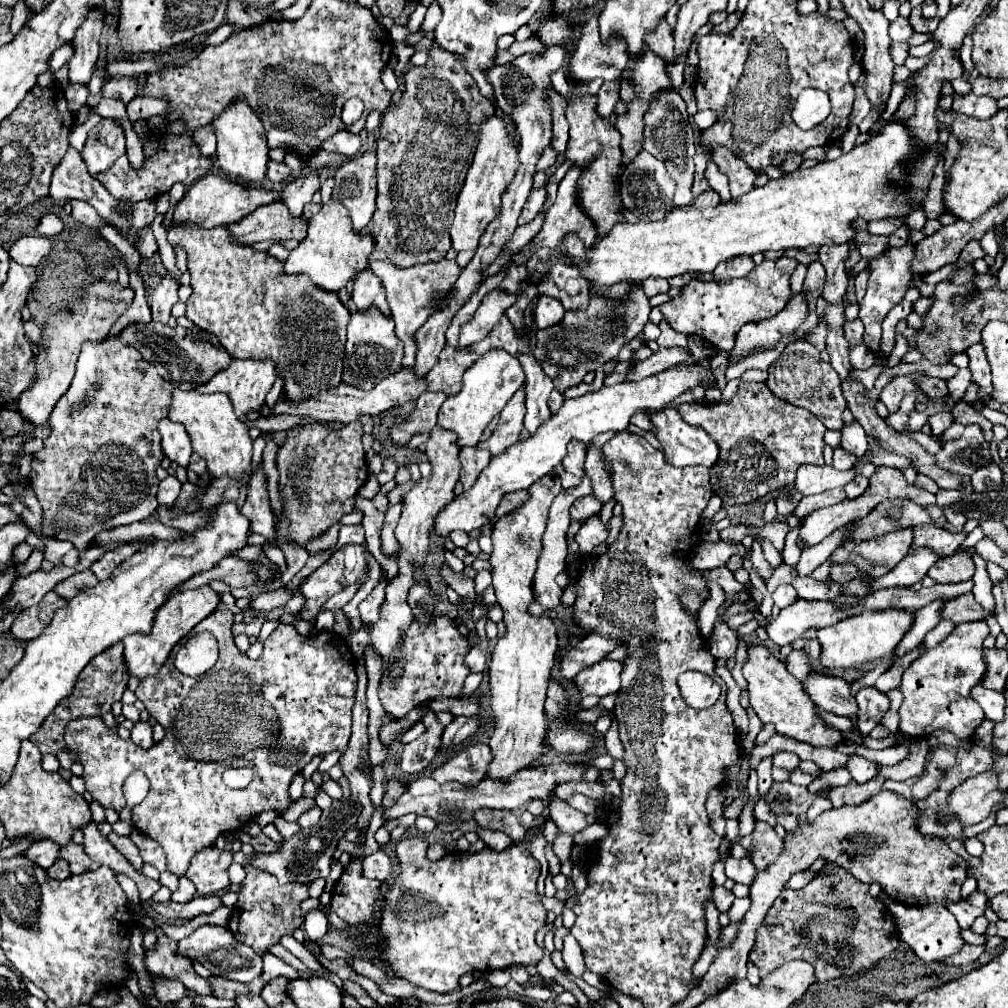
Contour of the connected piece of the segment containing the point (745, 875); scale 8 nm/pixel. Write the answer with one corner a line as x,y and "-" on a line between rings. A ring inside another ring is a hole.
732,855
726,859
724,865
724,873
728,879
732,879
734,883
742,883
742,885
750,885
754,881
756,875
756,867
752,865
752,861
748,857
744,859
734,859

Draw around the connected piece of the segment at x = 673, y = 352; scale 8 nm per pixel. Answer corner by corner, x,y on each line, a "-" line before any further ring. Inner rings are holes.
674,347
674,349
660,349
658,353
654,353
652,357
648,357
646,361
638,363
638,369
634,369
634,373
626,373
626,381
642,381
650,375
656,375
664,369
670,369
678,363
684,363
684,365
692,365
694,363
694,357
690,353
686,353
684,349
680,347

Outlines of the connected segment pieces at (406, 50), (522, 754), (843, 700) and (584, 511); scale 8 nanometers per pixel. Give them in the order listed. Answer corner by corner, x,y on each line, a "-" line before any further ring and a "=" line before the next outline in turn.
394,43
394,55
398,57
398,65
394,67
394,71
396,71
396,75
398,77
402,77
404,75
404,71
408,71
408,61
410,61
410,55
412,55
414,51
412,51
412,47
410,45
406,45
406,43
=
554,469
546,473
546,477
530,485
530,499
522,507
500,517
492,531
492,585
496,589
498,605
504,609
506,633
498,639
490,661
492,711
496,719
496,729
490,737
490,749
494,753
488,765
490,779
504,779
520,769
526,769
544,749
544,701
550,669
554,665
554,653
558,647
558,637
556,625
550,617
534,617
528,613
526,607
534,601
532,577
538,567
538,557
542,553
542,535
548,521
548,509
560,491
560,477
=
810,671
810,675
802,681
802,689
822,711
844,717
856,717
858,713
858,705
850,695
850,683
842,677
=
586,495
572,505
572,509
570,509
572,521
584,521
586,517
600,513
600,507
602,507
602,503
594,495

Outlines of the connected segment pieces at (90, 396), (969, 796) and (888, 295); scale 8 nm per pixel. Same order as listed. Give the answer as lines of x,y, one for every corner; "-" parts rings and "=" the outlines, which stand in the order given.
118,335
102,341
84,341
72,385
54,405
54,413
50,413
50,435
42,441
44,449
32,455
28,483
42,505
42,533
60,537
60,541
66,539
82,553
94,543
98,531
144,521
158,509
156,493
160,481
156,467
164,459
158,421
166,417
172,389
174,385
164,381
156,367
144,361
138,349
122,343
=
988,771
988,773
982,773
982,775
976,775
976,777
970,777
966,779
962,785
954,787
948,795
948,801
946,805
940,809
940,815
938,815
938,821
940,825
948,825
950,819
956,819
962,827
968,827
968,825
976,825
980,821
984,821
992,807
996,803
1000,803
1002,799
1006,797
1006,791
1000,791
998,789
998,775
994,771
=
904,245
898,249
886,249
884,255
880,259
874,259
868,267
870,267
870,279
868,279
868,289
862,301
858,301
860,305
860,315
858,319
864,323
864,343
876,351
880,347
880,323
884,321
886,313
900,303
900,299
904,297
906,289
908,289
908,281
912,279
912,271
910,271
910,261
914,259
914,245

